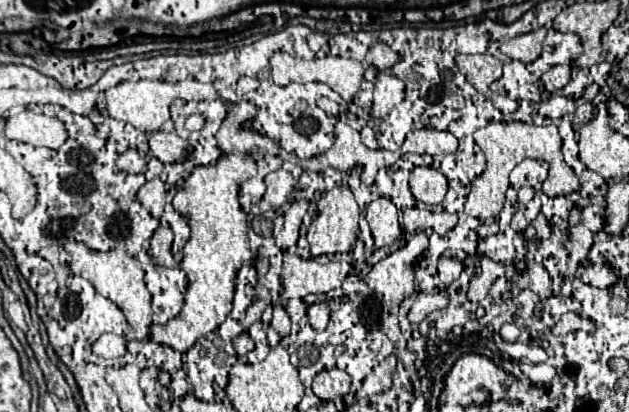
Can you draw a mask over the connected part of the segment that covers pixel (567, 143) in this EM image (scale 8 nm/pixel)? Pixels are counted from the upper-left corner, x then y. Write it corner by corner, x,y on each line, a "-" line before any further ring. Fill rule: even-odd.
576,138
566,139
562,144
562,152
564,155
565,162
574,170
576,171
576,175
584,175
586,173
586,166
580,162
578,158
578,142

